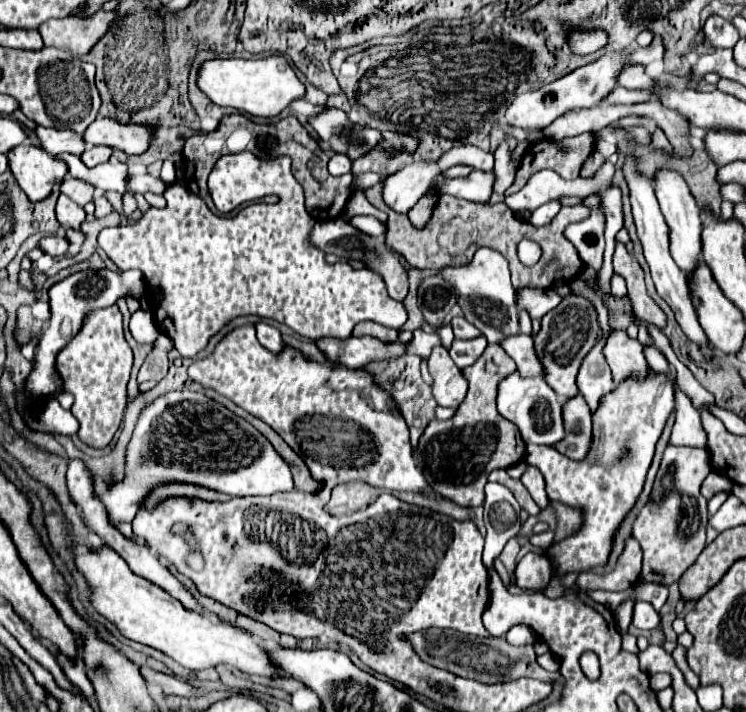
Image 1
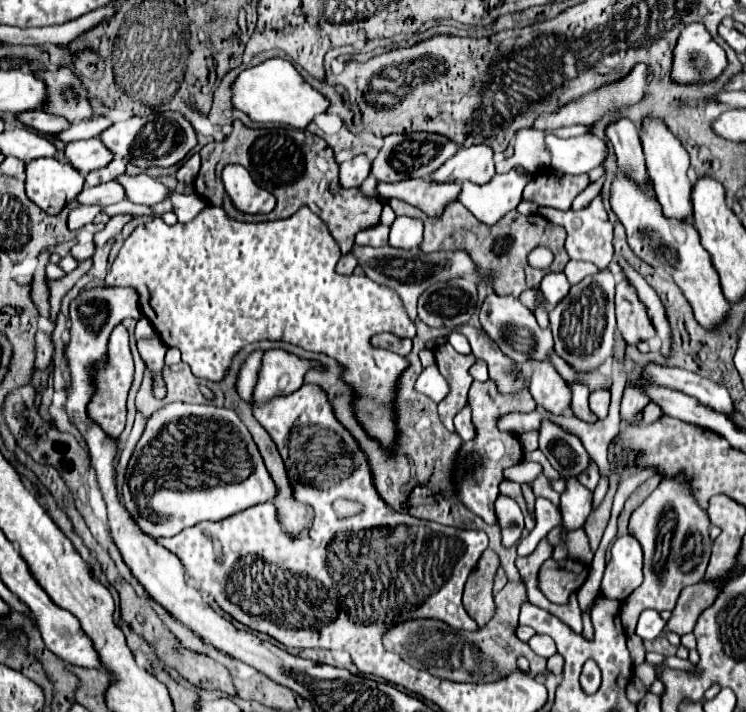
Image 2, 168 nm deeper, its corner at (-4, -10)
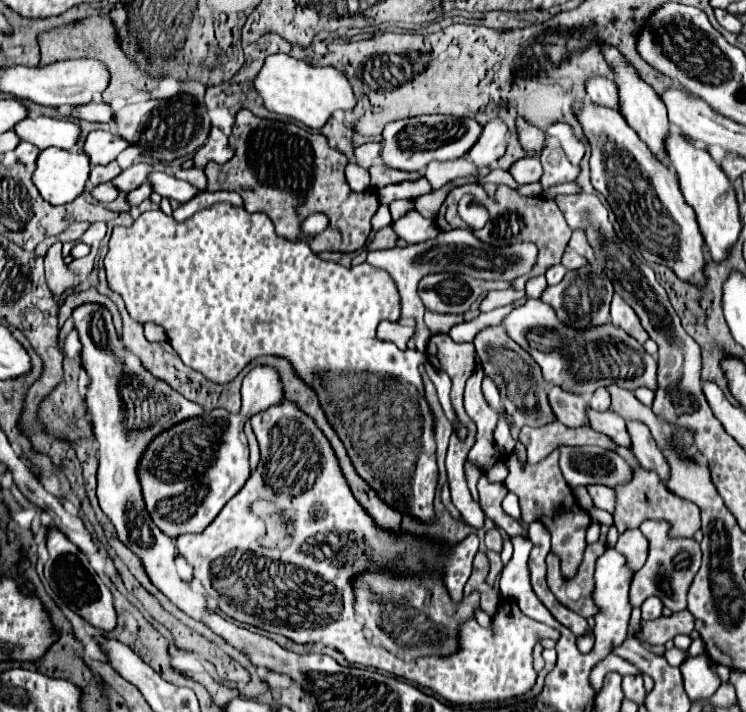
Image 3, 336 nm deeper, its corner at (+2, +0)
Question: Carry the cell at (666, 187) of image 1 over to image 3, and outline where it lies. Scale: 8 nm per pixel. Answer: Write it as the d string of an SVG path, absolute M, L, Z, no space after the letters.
M602 44L600 52L614 72L614 82L618 86L618 98L620 98L620 114L624 116L628 126L632 126L636 130L636 134L646 142L646 146L656 154L656 158L660 162L668 162L668 156L666 156L666 150L664 150L664 140L668 136L668 116L666 116L662 98L654 92L652 86L648 86L640 78L636 68L624 58L624 54L620 54L620 50L616 50L614 46Z

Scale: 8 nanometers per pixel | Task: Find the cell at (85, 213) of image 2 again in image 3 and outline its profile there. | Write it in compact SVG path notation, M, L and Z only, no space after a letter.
M108 182L108 184L100 184L100 186L96 186L96 188L92 190L92 196L94 196L96 200L100 200L100 202L112 202L118 194L120 194L120 190L114 188L114 186L110 186L110 182Z

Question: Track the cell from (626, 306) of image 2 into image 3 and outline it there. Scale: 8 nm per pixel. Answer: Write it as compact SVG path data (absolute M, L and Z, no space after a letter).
M614 296L612 300L612 324L622 328L624 332L628 332L632 338L636 338L640 344L644 344L648 340L648 332L640 326L640 320L636 318L636 312L620 298L620 296Z

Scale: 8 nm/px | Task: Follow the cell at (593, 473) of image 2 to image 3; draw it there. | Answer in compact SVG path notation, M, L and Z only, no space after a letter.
M594 484L594 486L588 486L588 492L590 492L596 508L602 508L602 510L614 514L614 508L616 508L616 492L612 488Z

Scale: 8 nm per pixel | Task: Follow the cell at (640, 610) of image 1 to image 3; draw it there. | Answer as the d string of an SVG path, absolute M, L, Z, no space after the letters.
M652 596L652 598L648 598L648 600L642 604L642 618L644 618L644 620L660 618L660 616L662 616L662 608L664 608L664 604L660 602L660 598Z

